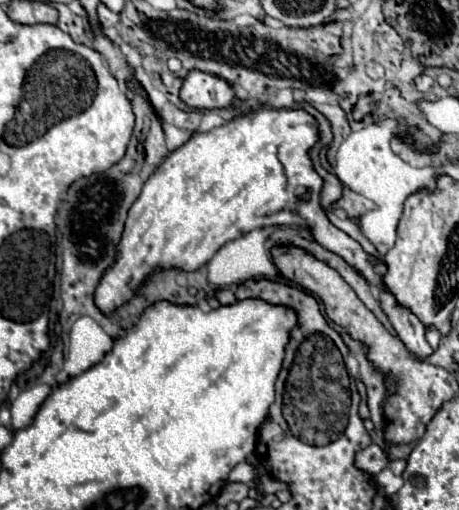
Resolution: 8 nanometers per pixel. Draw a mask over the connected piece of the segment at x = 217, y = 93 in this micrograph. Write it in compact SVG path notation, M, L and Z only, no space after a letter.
M193 70L184 78L181 99L195 109L221 109L233 103L235 93L227 81Z

